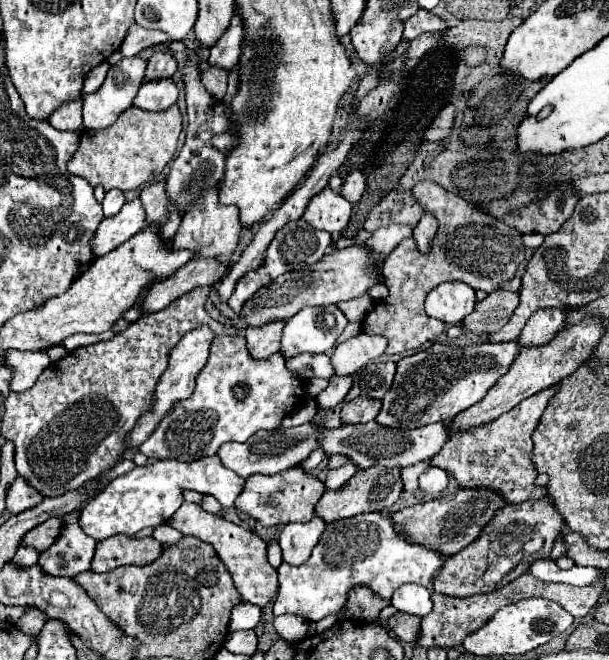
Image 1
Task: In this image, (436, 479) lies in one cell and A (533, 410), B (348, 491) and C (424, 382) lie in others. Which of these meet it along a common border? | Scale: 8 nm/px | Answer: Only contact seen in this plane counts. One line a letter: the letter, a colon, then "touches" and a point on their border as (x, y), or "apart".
A: touches (439, 467)
B: apart
C: apart

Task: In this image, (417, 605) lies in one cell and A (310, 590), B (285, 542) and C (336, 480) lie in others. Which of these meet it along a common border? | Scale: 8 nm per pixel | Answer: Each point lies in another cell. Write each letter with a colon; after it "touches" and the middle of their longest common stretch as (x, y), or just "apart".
A: touches (404, 584)
B: apart
C: apart

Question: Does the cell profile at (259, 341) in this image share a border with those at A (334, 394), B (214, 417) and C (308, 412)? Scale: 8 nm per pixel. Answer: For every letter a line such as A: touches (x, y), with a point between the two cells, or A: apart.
A: apart
B: touches (252, 356)
C: apart

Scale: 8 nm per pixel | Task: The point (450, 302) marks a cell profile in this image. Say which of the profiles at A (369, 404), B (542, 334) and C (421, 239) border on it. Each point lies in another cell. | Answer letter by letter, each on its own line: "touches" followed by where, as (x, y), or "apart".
A: apart
B: apart
C: apart

